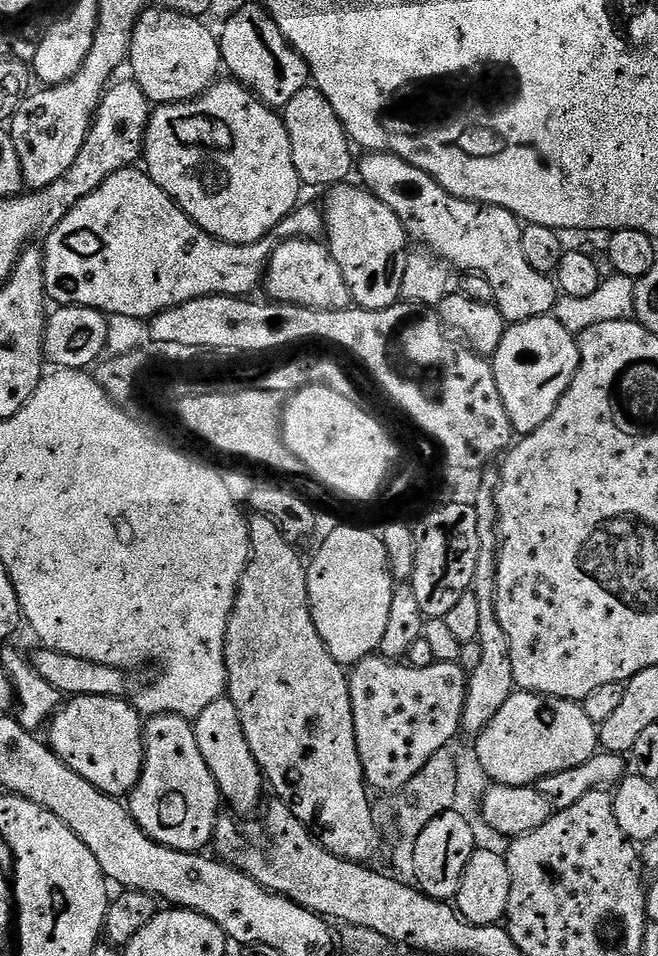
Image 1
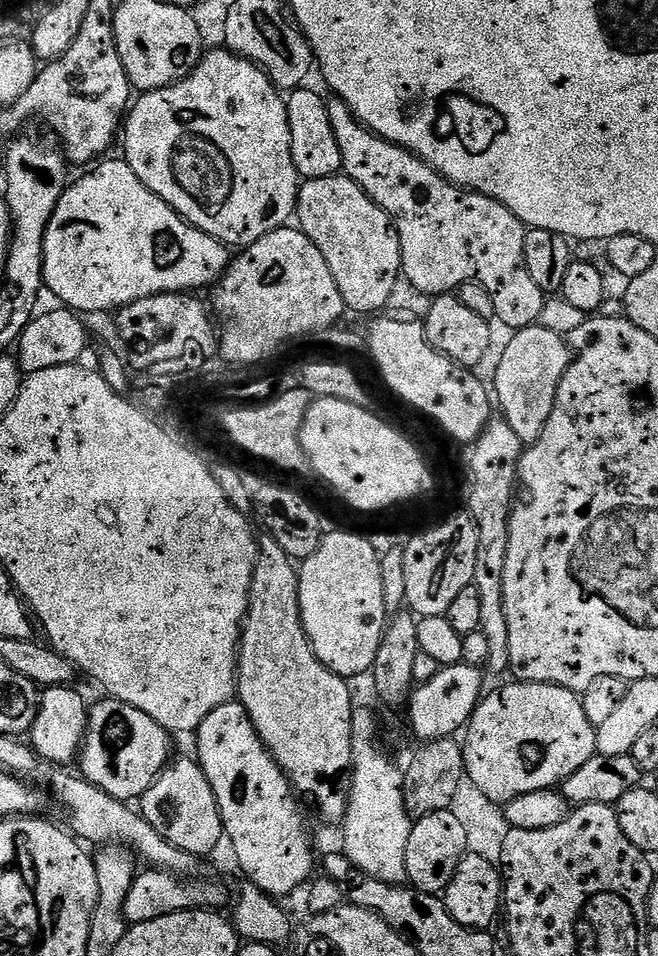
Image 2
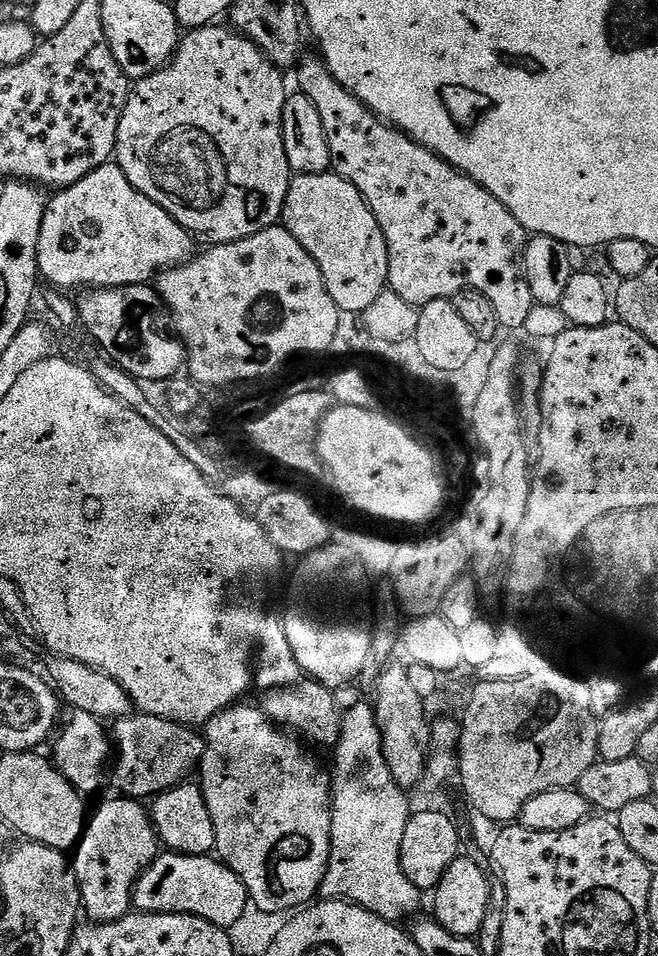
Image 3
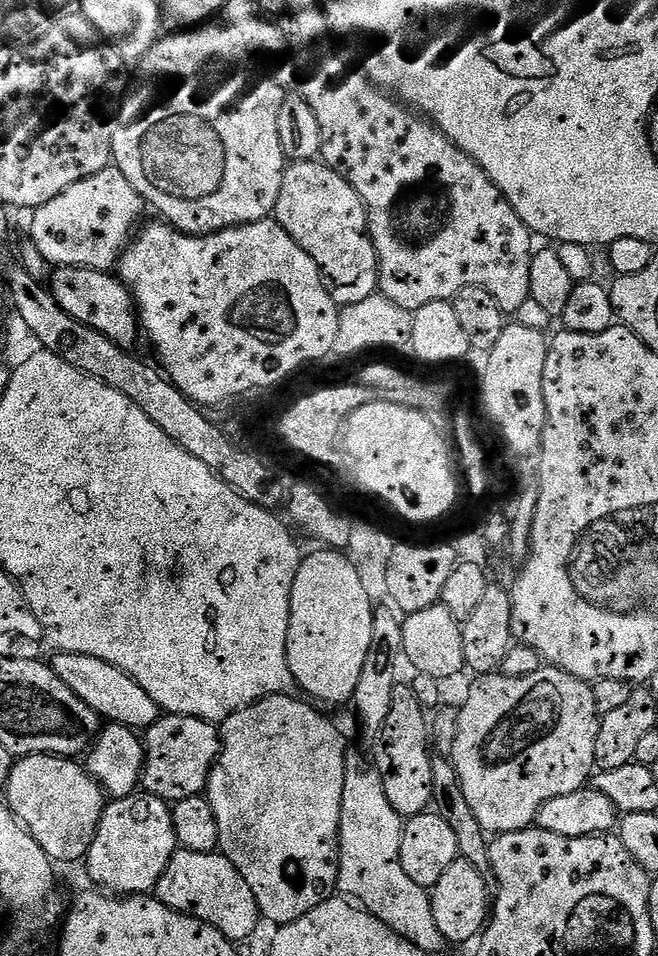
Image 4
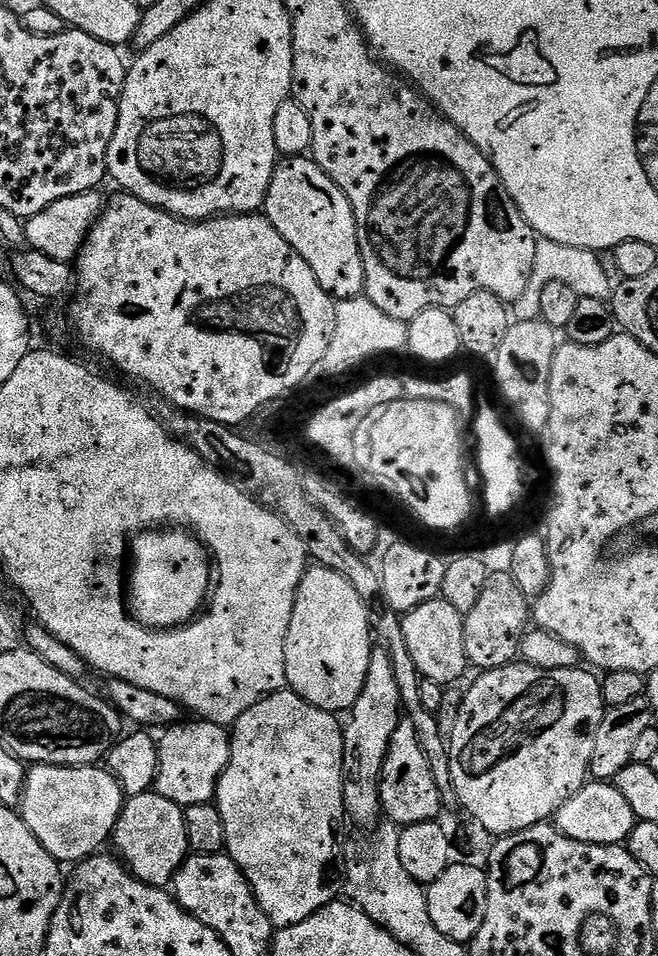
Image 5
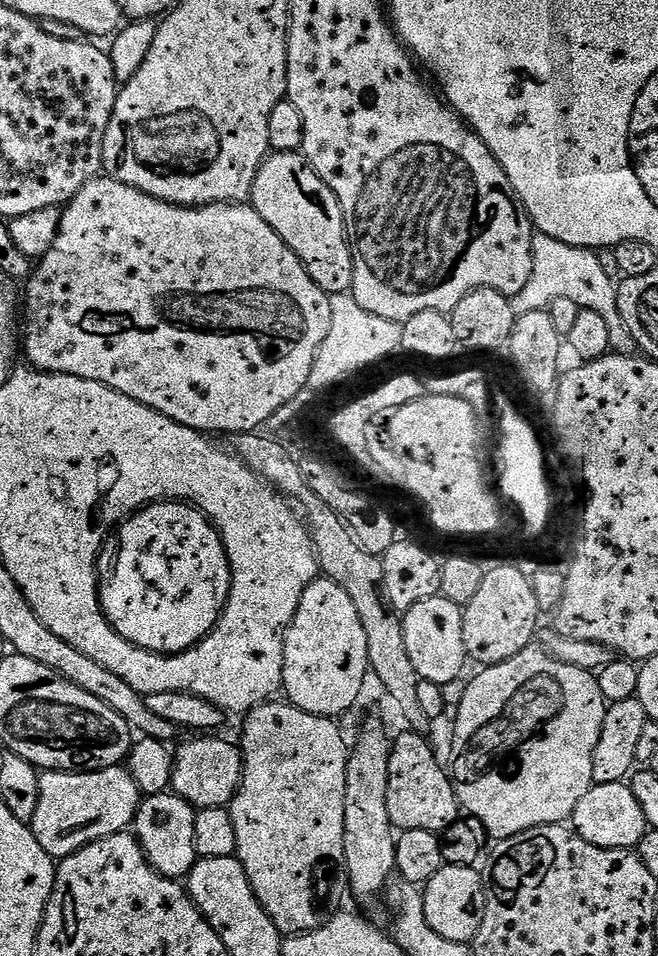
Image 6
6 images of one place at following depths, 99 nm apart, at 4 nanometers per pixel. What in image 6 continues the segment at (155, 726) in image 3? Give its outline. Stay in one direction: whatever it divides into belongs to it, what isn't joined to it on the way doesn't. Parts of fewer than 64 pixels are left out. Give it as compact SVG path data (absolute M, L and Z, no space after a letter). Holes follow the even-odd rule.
M204 734L201 735L199 738L192 738L196 740L188 740L185 742L184 745L181 746L180 749L175 749L174 752L174 763L172 765L172 782L170 785L171 791L175 793L177 796L181 796L184 801L186 801L187 804L191 804L193 808L199 810L202 808L228 808L229 805L232 803L232 799L236 796L236 791L240 789L241 783L244 778L244 754L243 751L239 747L236 748L234 745L231 744L228 740L219 740L218 737L216 737L216 734Z

